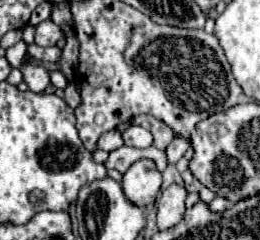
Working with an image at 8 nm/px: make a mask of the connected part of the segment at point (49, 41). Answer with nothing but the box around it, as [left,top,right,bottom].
[35,21,63,47]

